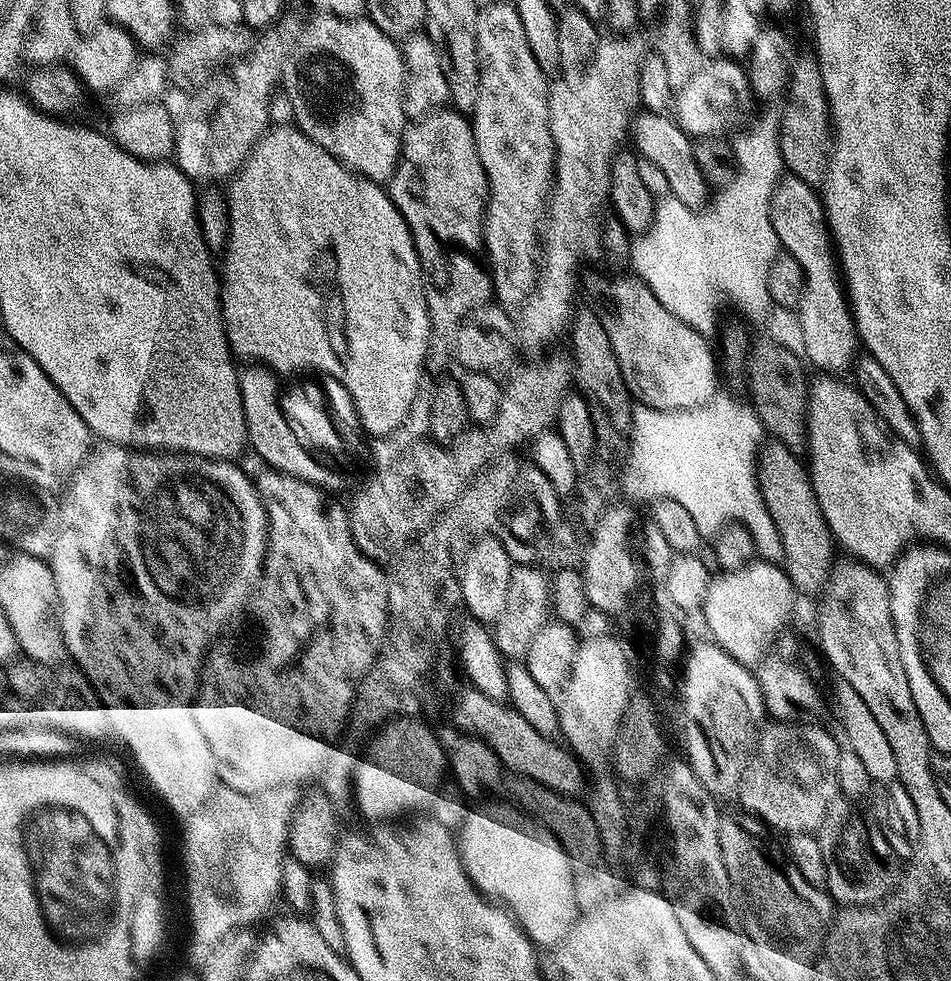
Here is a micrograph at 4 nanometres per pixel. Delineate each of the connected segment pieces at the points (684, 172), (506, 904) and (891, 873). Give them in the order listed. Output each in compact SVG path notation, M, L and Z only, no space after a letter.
M637 111L630 125L630 140L636 143L635 151L641 157L654 162L663 171L667 177L670 194L678 198L678 202L683 202L691 208L702 208L707 205L710 199L710 185L706 182L706 178L702 178L698 162L694 162L693 137L682 131L671 115L663 111Z
M507 807L496 808L493 812L469 811L466 822L458 829L460 861L480 895L507 909L533 945L547 950L553 944L562 942L562 938L566 938L578 915L574 902L574 864L567 850L543 824L529 818L515 807Z
M855 799L833 800L818 829L822 862L826 862L826 891L840 906L875 905L895 889L902 875L901 861L890 850L882 830L860 813L858 805Z

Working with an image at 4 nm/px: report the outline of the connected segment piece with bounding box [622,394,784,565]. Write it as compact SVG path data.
M717 394L710 402L697 408L663 412L657 408L636 406L632 409L632 441L628 461L624 464L622 492L632 500L673 500L686 506L694 526L698 526L701 537L712 538L726 524L741 524L750 530L754 538L757 557L779 565L784 559L782 538L766 510L766 502L756 481L756 454L765 439L764 427L751 407L743 399Z

